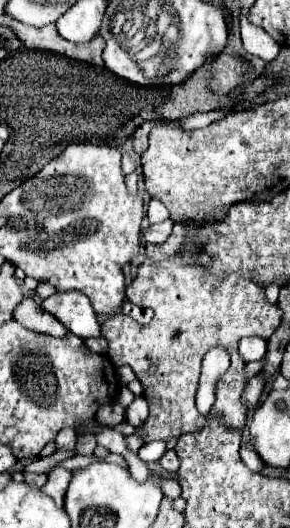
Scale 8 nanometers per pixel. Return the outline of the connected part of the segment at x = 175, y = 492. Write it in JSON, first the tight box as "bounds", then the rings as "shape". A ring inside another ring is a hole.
{"bounds":[162,479,182,499],"shape":[[[166,479],[164,483],[162,483],[162,491],[164,491],[164,495],[166,497],[170,497],[170,499],[176,499],[176,497],[180,497],[180,493],[182,493],[182,487],[180,487],[180,483],[178,481],[174,481],[174,479]]]}

